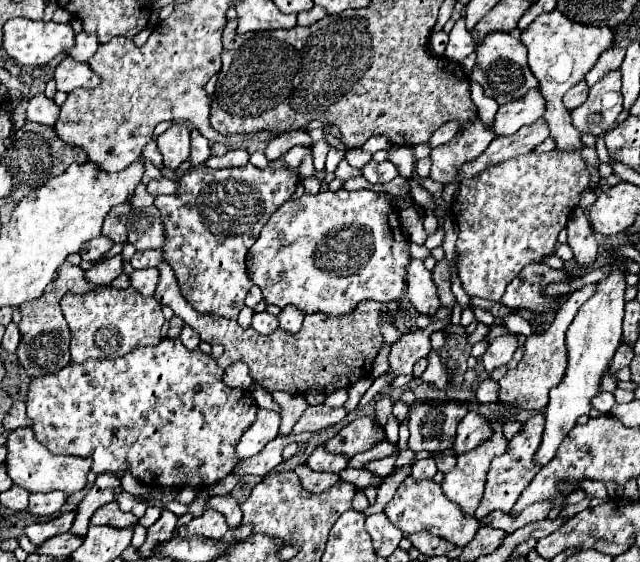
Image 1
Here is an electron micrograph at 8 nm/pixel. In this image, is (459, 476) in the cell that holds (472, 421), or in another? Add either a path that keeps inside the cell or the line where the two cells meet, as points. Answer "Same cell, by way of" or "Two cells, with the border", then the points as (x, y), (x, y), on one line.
Two cells, with the border (457, 455), (478, 448), (483, 442), (487, 442), (491, 436), (494, 436), (496, 430), (490, 418)

